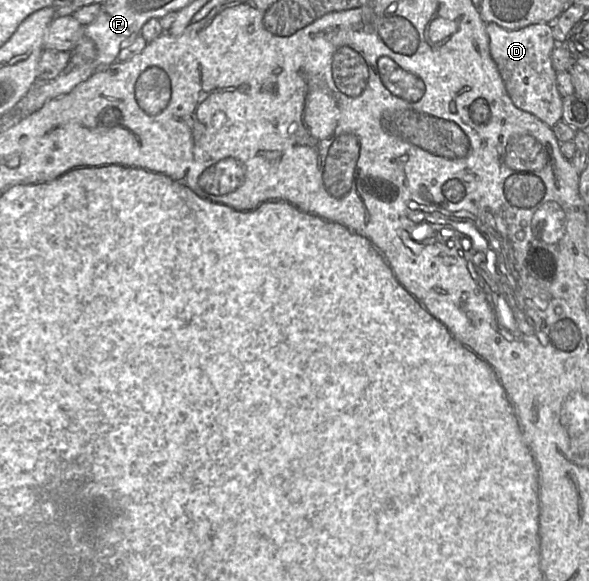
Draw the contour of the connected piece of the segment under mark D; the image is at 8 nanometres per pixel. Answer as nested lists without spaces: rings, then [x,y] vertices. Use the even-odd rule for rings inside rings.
[[[487,23],[485,30],[490,54],[514,105],[552,128],[562,119],[563,100],[557,90],[556,71],[551,61],[551,53],[557,46],[552,24],[536,23],[518,30],[507,30],[495,23]]]

